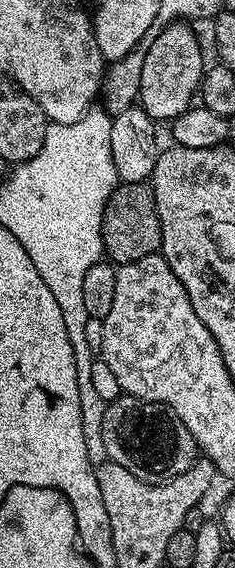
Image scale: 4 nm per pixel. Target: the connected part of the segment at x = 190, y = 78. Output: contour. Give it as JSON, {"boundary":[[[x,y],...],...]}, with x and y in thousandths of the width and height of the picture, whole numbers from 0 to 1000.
{"boundary":[[[745,37],[698,46],[685,60],[668,67],[655,63],[617,86],[591,183],[655,217],[736,215],[826,183],[843,169],[881,107],[855,95],[855,72],[821,51],[834,49],[817,42]]]}

